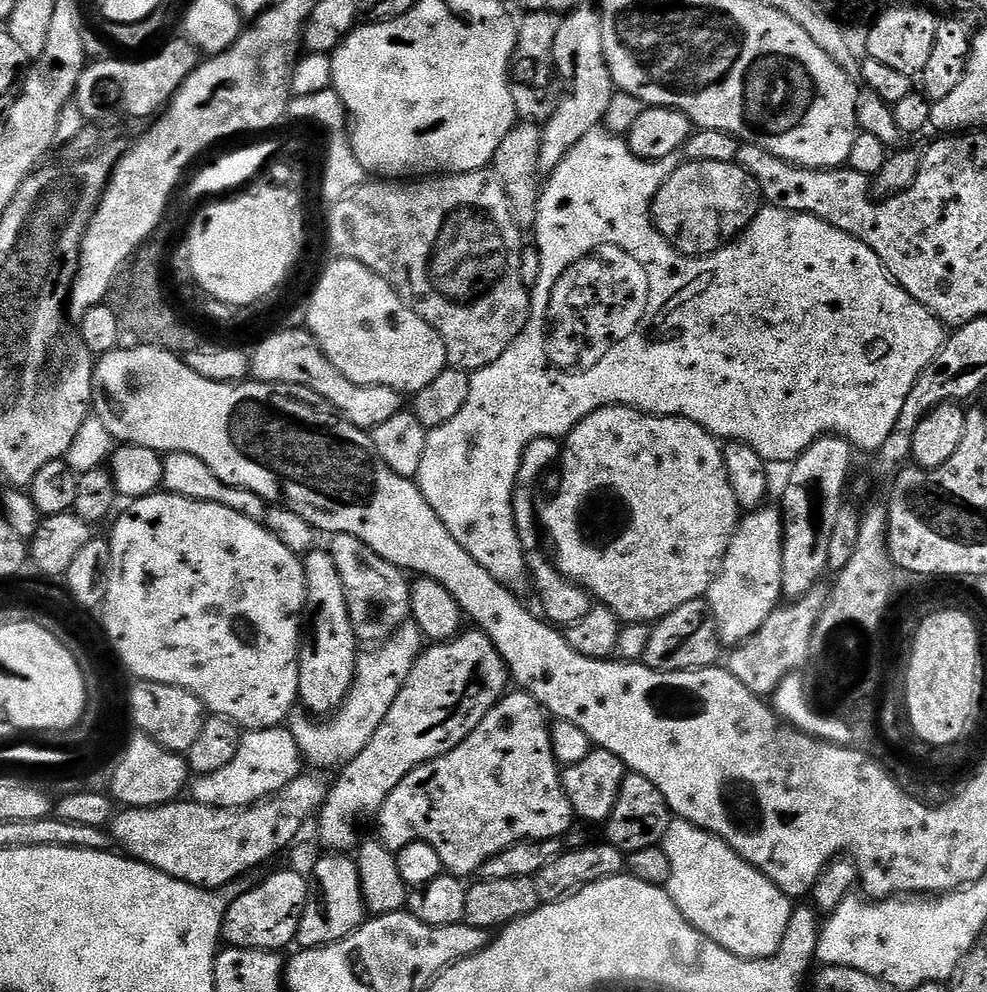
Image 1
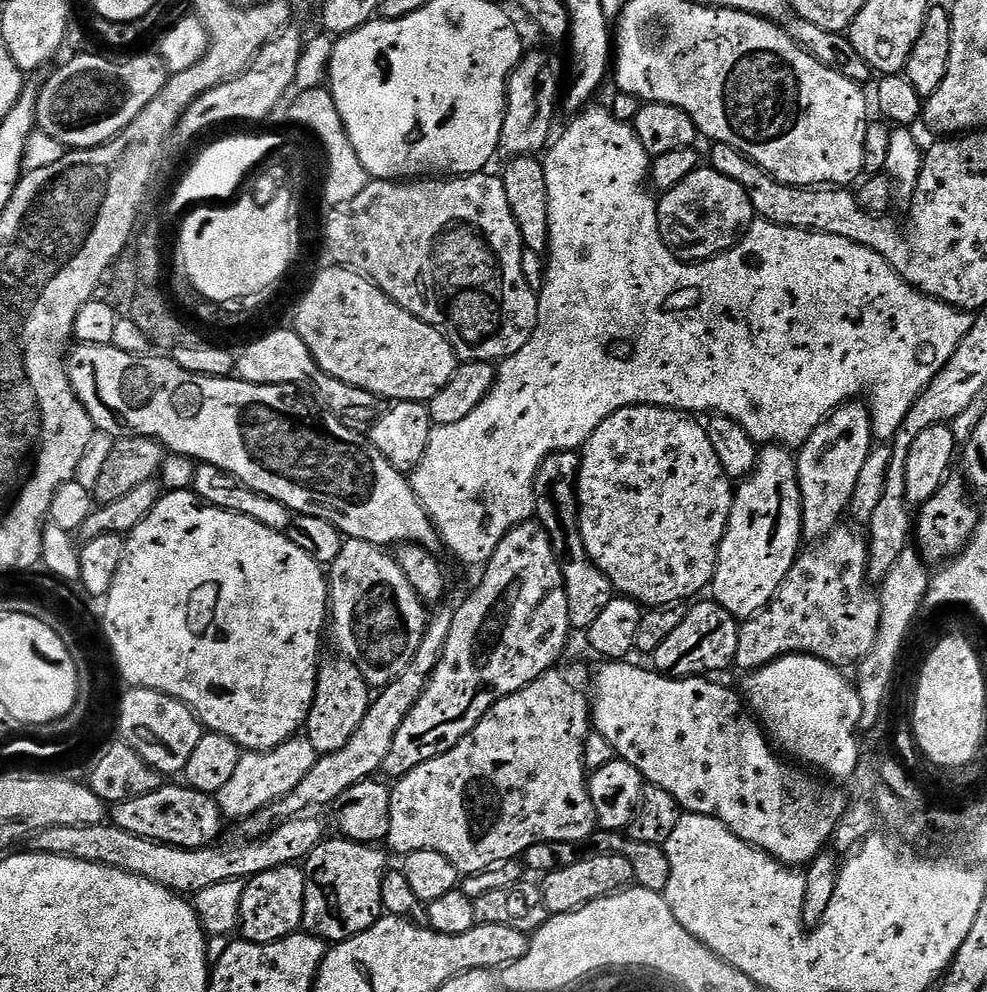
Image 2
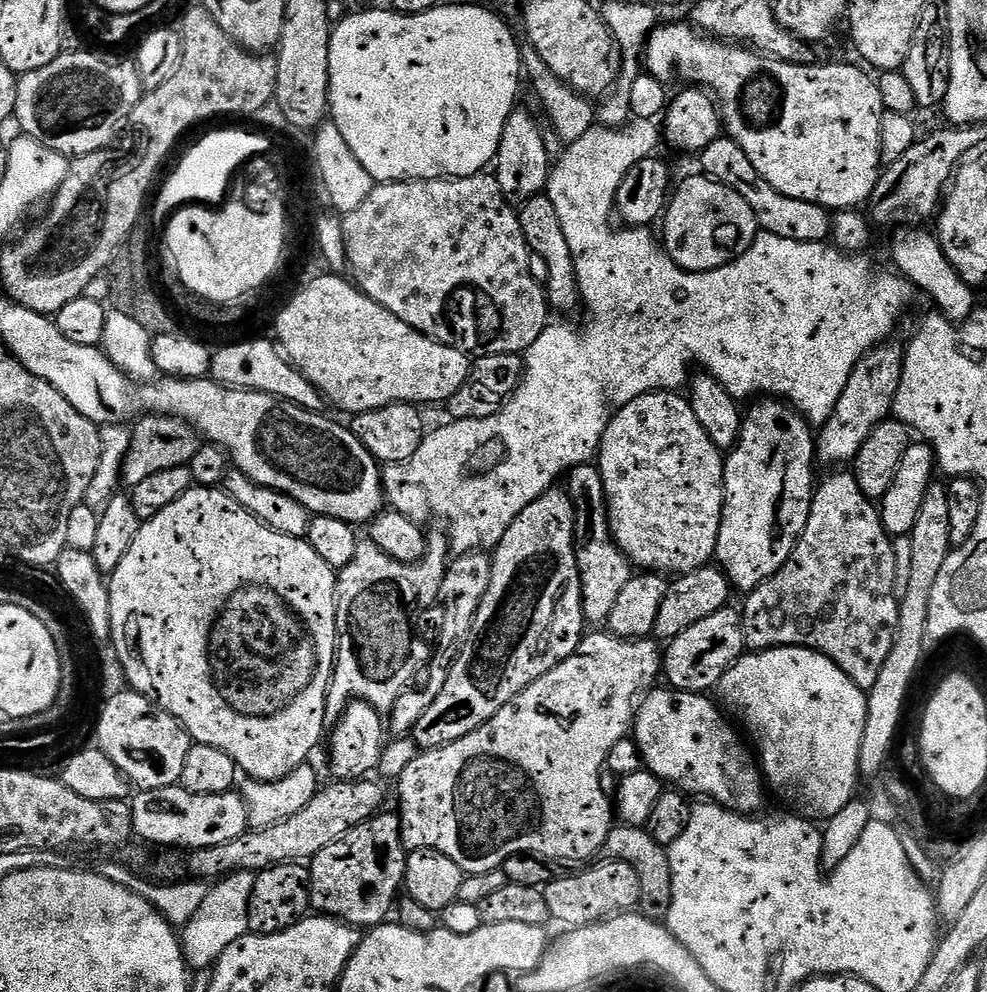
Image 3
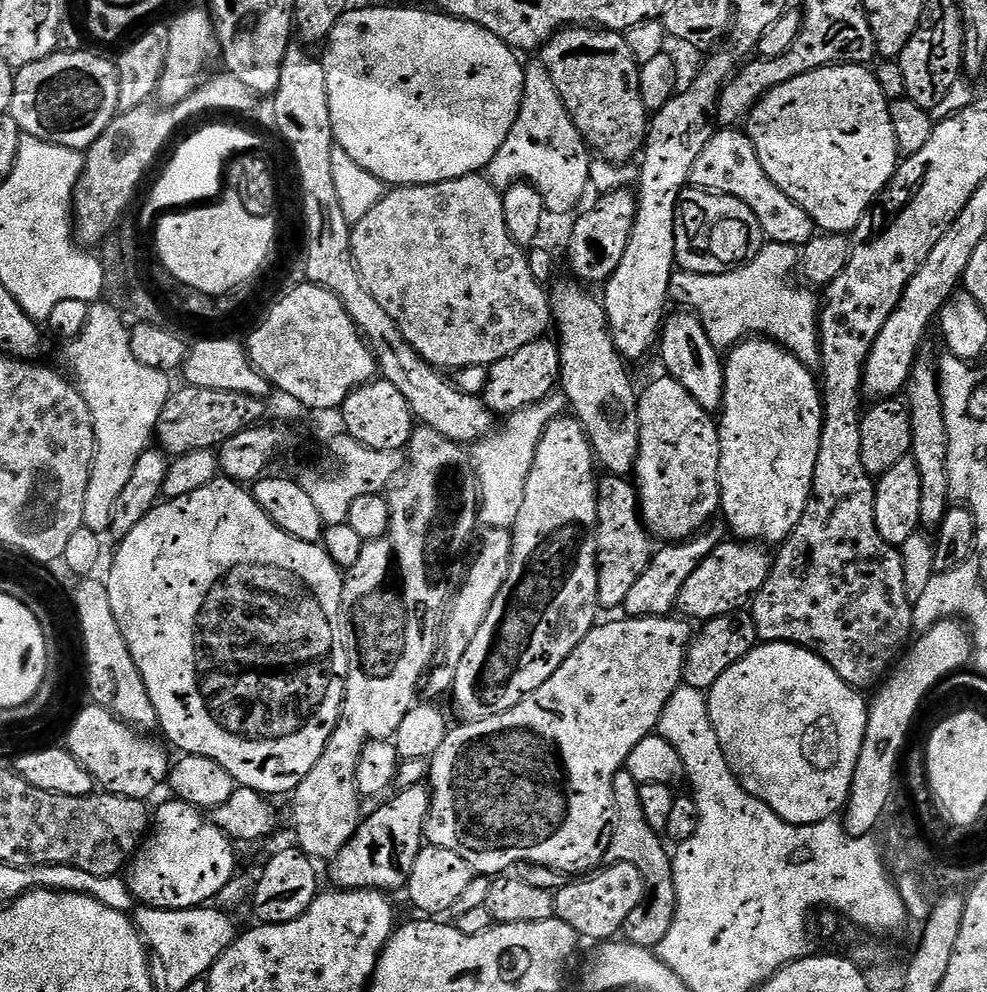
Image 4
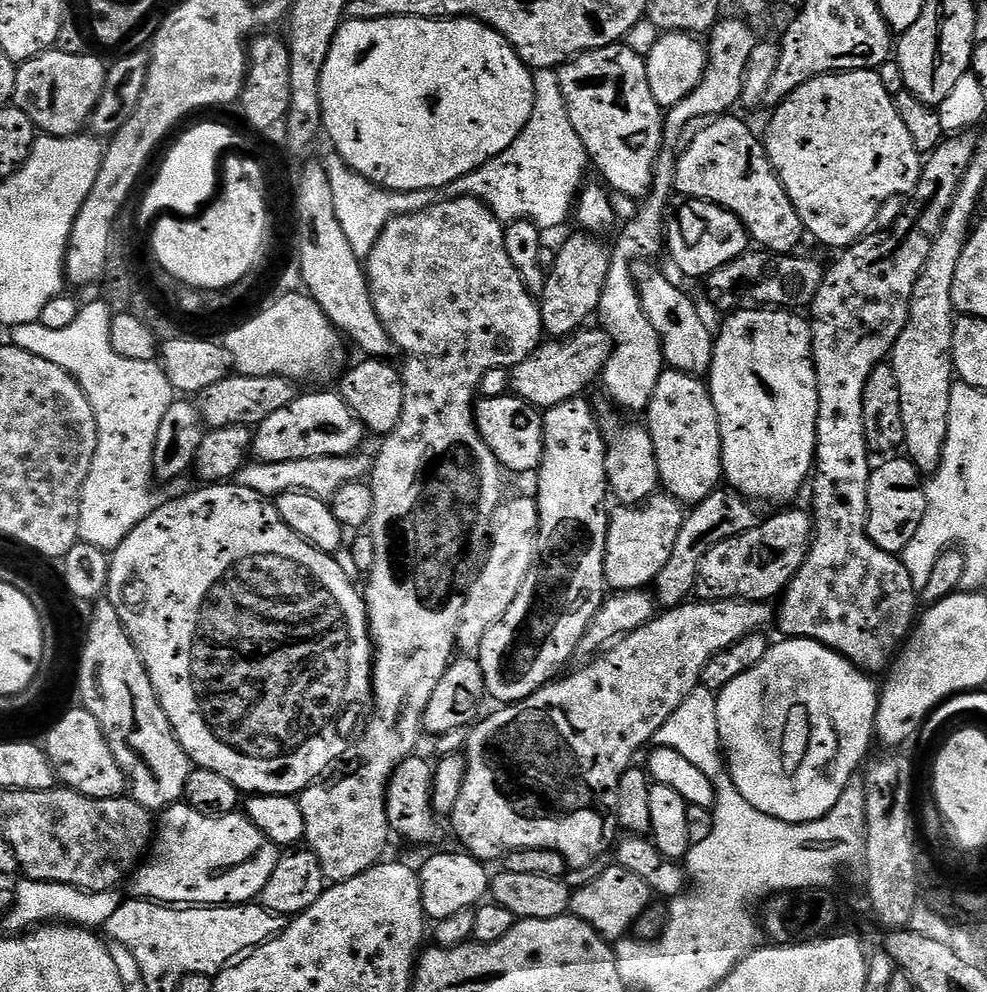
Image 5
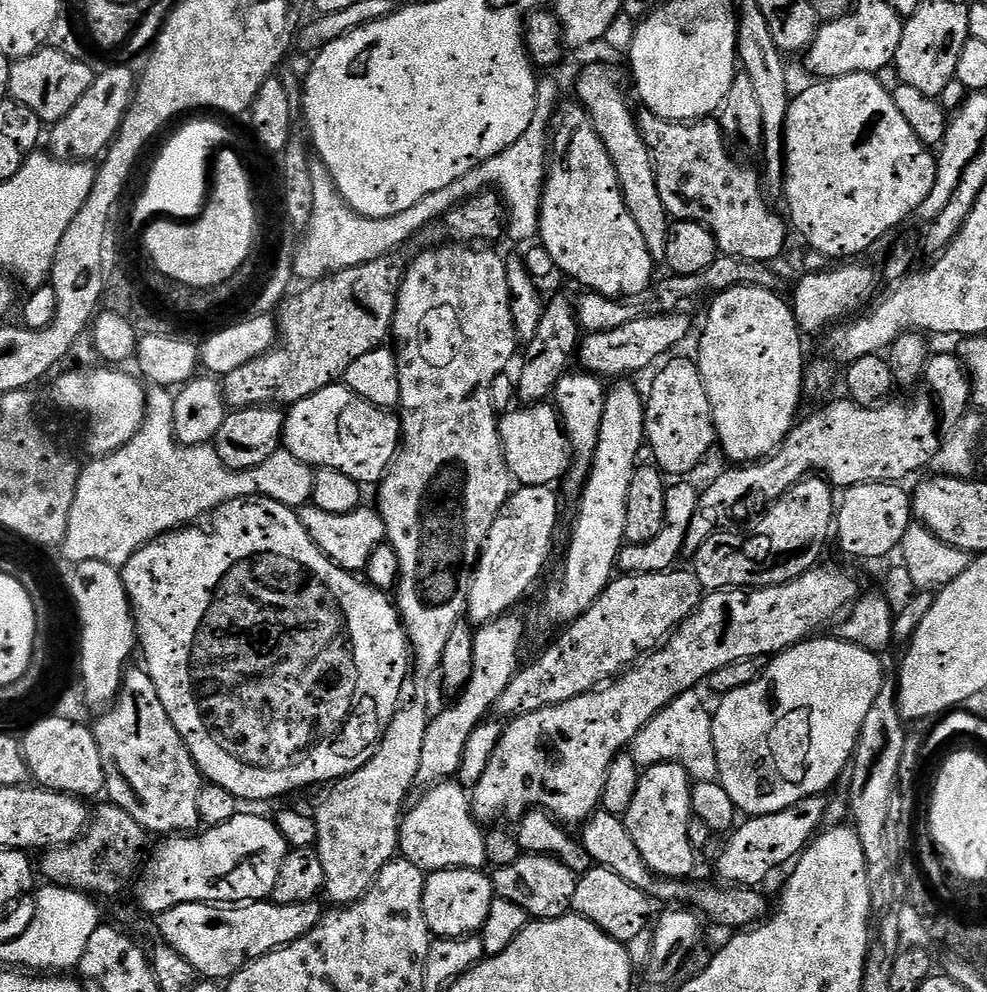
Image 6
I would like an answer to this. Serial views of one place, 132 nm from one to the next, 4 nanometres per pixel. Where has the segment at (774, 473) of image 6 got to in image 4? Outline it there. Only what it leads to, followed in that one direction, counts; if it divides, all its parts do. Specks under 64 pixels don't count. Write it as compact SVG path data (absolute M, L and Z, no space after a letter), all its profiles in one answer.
M712 522L701 528L696 535L689 536L687 540L668 542L661 547L664 548L661 552L660 549L653 551L650 566L646 566L642 578L638 578L638 582L634 582L630 594L626 594L626 602L622 609L623 615L628 618L673 615L677 611L678 594L682 594L682 586L686 586L690 574L694 574L694 570L698 570L698 566L702 566L705 558L719 544L725 543L729 536L727 524Z

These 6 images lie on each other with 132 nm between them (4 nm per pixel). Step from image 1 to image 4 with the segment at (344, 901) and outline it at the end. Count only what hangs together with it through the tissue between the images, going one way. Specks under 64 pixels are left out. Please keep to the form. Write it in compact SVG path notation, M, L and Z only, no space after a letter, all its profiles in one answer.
M424 784L399 790L393 800L385 799L377 812L363 817L350 842L342 846L340 853L330 861L332 880L337 889L370 888L377 892L393 894L407 889L410 870L414 870L414 858L425 847L424 821L432 804L431 791Z

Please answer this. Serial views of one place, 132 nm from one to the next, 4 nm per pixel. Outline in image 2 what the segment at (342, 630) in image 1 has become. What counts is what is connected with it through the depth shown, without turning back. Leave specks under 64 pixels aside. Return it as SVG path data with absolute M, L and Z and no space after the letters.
M343 658L335 659L325 659L319 665L314 702L310 706L306 721L306 738L310 746L314 746L317 757L329 756L334 754L334 750L342 750L342 746L346 746L346 742L354 738L354 732L358 730L358 726L362 726L362 720L366 718L374 699L362 670L358 670L354 662Z

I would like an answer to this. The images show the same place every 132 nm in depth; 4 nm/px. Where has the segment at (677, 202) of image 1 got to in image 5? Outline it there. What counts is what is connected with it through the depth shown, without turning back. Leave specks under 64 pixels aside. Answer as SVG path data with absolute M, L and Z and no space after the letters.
M684 198L679 202L681 204L676 209L673 207L666 216L666 252L672 255L672 260L682 275L707 278L710 274L714 274L714 270L734 262L734 258L749 251L750 237L748 232L734 214L730 214L725 208L719 208L717 204L711 204L705 200Z

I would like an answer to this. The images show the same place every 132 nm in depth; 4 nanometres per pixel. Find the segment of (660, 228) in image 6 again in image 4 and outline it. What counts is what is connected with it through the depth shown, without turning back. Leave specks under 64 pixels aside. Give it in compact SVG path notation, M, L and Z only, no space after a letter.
M591 26L562 28L544 45L542 61L589 149L612 164L635 161L648 136L650 113L642 102L640 64L625 37Z

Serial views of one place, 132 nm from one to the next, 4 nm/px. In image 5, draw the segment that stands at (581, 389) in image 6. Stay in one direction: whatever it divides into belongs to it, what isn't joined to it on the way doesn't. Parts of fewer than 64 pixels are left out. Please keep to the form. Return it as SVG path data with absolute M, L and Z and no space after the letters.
M577 398L567 400L566 402L558 402L558 406L543 409L544 418L544 453L540 459L540 466L535 473L536 492L534 491L534 499L538 508L538 534L536 535L536 549L534 550L534 560L530 566L530 570L526 574L526 578L522 582L522 590L518 590L518 594L514 598L514 602L510 602L510 610L506 610L506 614L502 614L502 618L498 622L494 622L494 626L490 626L490 630L486 634L486 638L482 638L478 659L480 661L480 673L484 679L484 691L487 699L497 700L495 703L500 706L516 704L519 700L524 700L530 694L534 694L539 688L545 684L557 679L560 667L567 662L573 655L577 655L582 638L586 634L586 630L590 626L590 622L594 618L594 614L602 607L606 599L606 585L604 583L604 551L606 550L606 530L608 529L609 509L604 509L604 503L609 503L610 493L608 491L608 475L606 474L606 446L604 445L604 436L600 433L600 421L597 413L592 413L591 408L587 404L587 399Z

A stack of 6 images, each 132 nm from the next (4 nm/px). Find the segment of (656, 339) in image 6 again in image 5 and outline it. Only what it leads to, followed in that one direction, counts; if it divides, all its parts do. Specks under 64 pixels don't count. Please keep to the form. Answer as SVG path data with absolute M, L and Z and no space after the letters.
M585 326L571 336L549 339L510 370L511 395L541 410L583 397L584 391L601 379L610 352L608 335L599 326Z

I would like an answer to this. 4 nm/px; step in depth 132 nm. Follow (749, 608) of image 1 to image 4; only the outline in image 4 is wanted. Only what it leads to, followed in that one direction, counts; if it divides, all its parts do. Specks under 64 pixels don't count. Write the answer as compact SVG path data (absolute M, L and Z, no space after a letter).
M745 338L727 353L724 360L724 407L718 413L718 427L720 430L720 512L723 523L727 524L729 533L737 541L755 542L765 546L779 546L798 526L802 514L806 510L808 500L812 497L812 479L814 466L818 462L818 446L822 438L824 425L824 401L822 388L812 377L813 369L804 364L793 352L784 349L783 344L767 338Z

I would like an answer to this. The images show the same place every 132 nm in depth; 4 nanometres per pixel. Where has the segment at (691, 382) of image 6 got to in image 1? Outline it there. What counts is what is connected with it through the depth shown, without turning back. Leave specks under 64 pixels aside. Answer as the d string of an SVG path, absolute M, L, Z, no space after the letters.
M609 404L607 408L594 410L594 414L582 418L582 422L578 422L578 426L574 426L574 430L568 433L562 444L559 468L560 481L556 484L556 492L550 493L548 501L545 504L543 501L539 505L538 520L546 536L548 531L548 536L556 547L554 560L566 579L581 584L591 596L603 607L609 608L624 624L651 625L666 614L678 610L678 606L686 606L686 602L703 600L707 597L714 578L720 572L722 562L726 558L726 550L742 516L742 509L734 498L734 490L730 490L730 478L724 465L724 449L717 437L681 416L653 416L650 412L640 412L624 404Z

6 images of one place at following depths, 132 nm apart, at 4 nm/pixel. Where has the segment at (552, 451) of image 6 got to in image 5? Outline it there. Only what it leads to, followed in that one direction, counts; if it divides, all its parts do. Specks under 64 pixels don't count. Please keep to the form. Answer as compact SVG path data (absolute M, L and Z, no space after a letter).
M505 394L498 398L480 398L474 405L476 431L494 454L501 469L535 473L544 453L544 418L541 409Z

